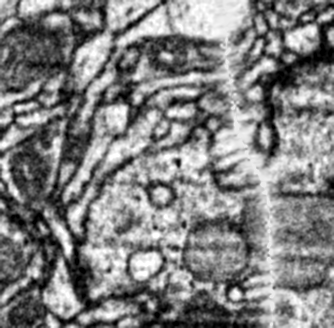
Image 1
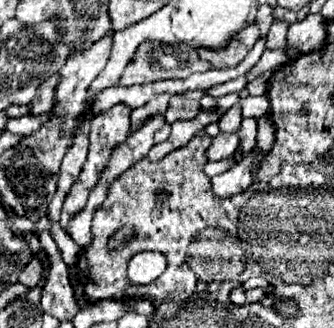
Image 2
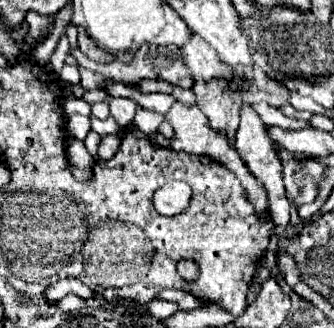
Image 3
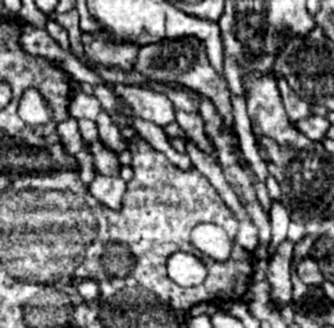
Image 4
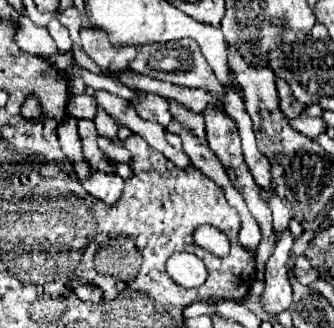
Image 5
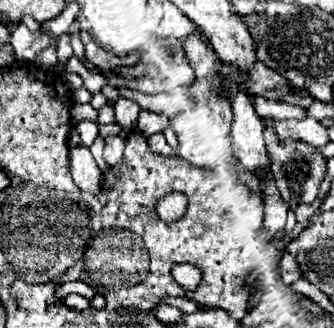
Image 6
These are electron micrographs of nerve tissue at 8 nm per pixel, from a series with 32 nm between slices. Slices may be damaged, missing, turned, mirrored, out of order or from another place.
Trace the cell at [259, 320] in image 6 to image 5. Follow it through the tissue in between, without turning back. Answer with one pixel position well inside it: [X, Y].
[277, 298]

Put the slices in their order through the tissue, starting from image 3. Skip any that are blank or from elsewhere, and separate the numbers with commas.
3, 6, 1, 2, 5, 4

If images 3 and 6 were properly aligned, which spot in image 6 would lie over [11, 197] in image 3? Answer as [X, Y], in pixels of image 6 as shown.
[13, 201]

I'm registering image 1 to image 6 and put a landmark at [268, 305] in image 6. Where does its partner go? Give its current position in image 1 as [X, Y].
[68, 296]

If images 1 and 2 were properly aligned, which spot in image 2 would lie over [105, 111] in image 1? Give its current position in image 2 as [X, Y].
[105, 112]

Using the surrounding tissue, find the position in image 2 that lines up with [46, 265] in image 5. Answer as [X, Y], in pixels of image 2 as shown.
[288, 265]

